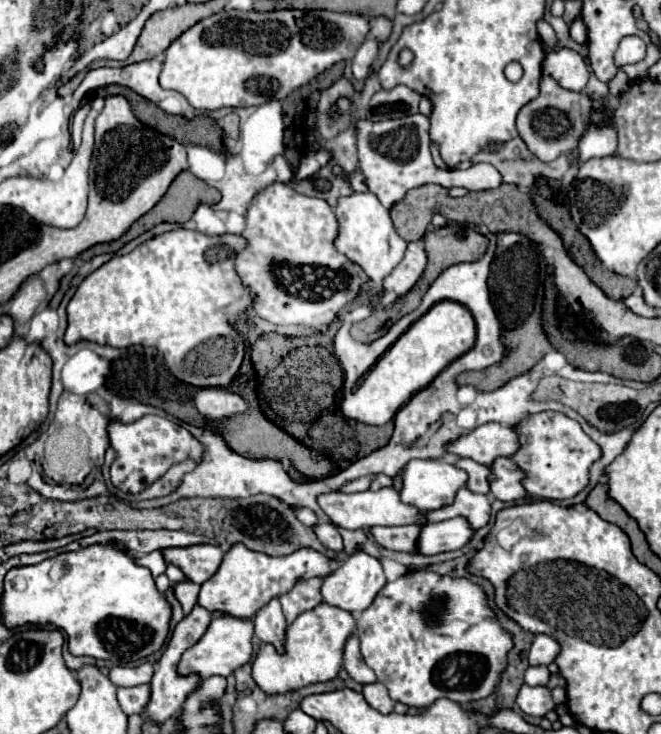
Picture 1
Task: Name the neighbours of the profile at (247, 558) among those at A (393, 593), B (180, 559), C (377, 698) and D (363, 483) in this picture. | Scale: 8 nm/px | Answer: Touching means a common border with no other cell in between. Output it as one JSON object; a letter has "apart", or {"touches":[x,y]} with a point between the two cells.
{"A":"apart","B":{"touches":[217,570]},"C":"apart","D":"apart"}

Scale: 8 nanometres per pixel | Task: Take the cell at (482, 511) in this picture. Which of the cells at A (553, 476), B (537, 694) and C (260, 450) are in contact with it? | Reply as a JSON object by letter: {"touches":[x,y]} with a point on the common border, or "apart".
{"A":"apart","B":"apart","C":"apart"}

